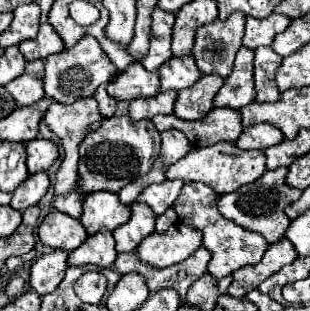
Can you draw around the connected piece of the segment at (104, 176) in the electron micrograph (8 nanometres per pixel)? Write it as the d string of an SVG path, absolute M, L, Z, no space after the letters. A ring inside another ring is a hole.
M113 116L113 118L105 118L101 122L101 126L93 132L93 134L87 134L85 140L81 142L79 146L79 168L77 168L77 188L69 192L69 196L57 196L53 206L59 210L59 212L65 212L73 218L79 218L81 216L81 204L83 204L83 198L89 194L89 190L107 190L107 192L119 192L123 186L127 186L129 182L133 182L135 178L147 174L159 154L159 144L161 138L159 138L159 132L157 128L153 126L151 120L131 120L129 116Z

